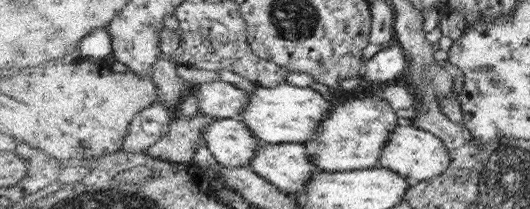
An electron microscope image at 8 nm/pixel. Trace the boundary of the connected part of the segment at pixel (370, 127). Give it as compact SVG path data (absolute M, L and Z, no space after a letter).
M376 95L349 100L332 107L327 120L320 121L316 129L316 140L304 142L309 148L312 162L320 171L342 172L360 170L381 164L383 148L387 146L388 137L395 132L398 117L391 104Z

